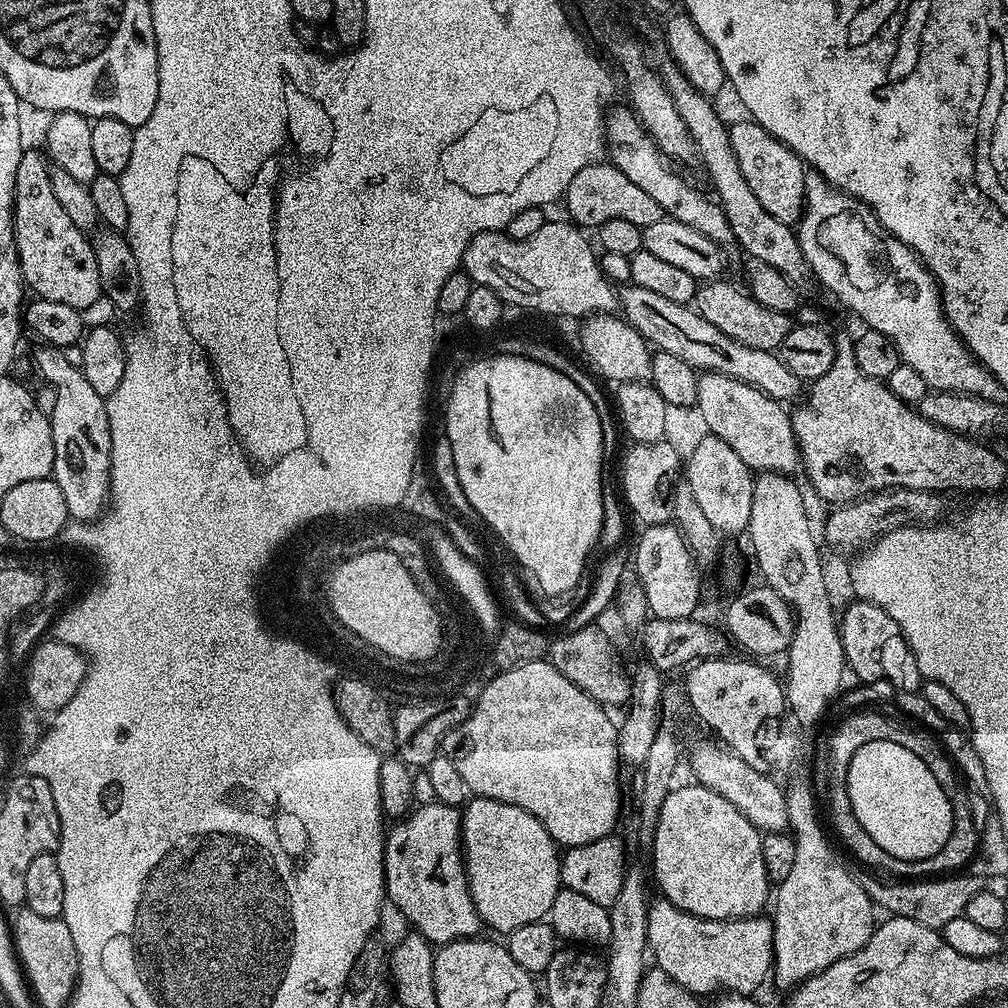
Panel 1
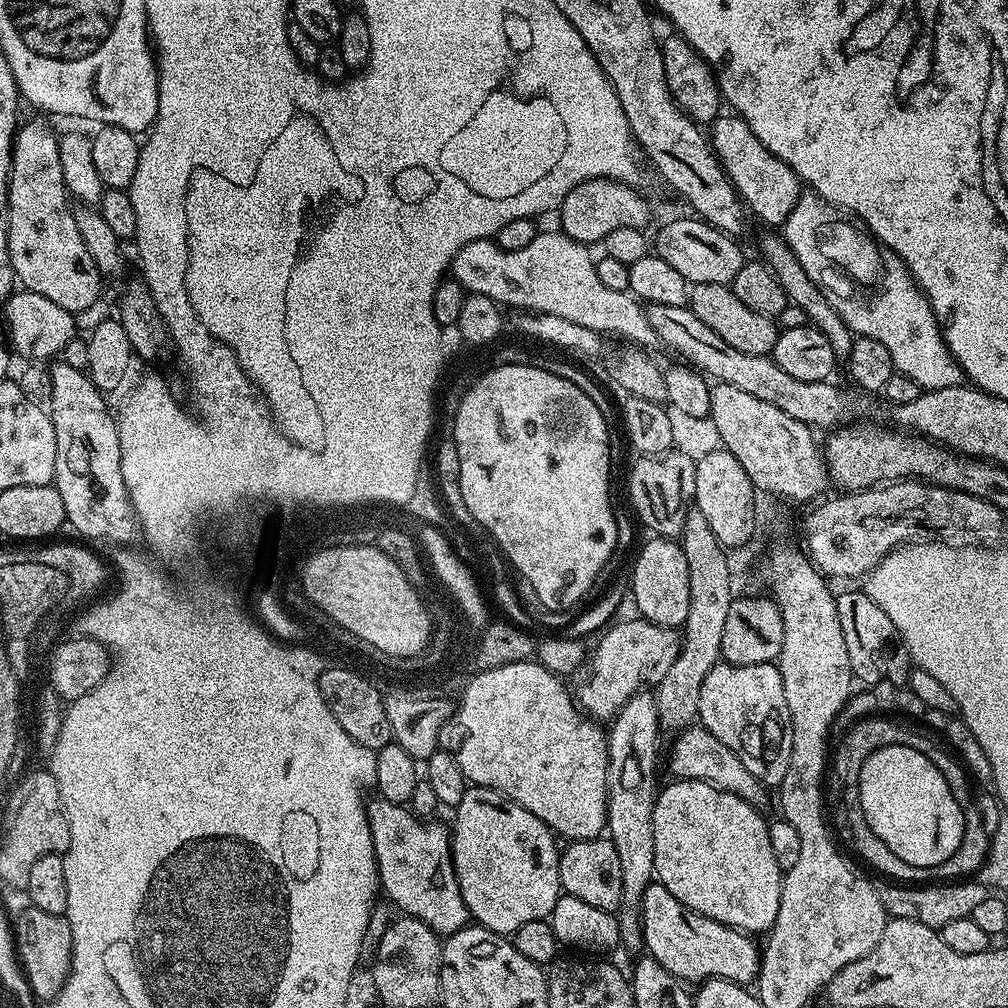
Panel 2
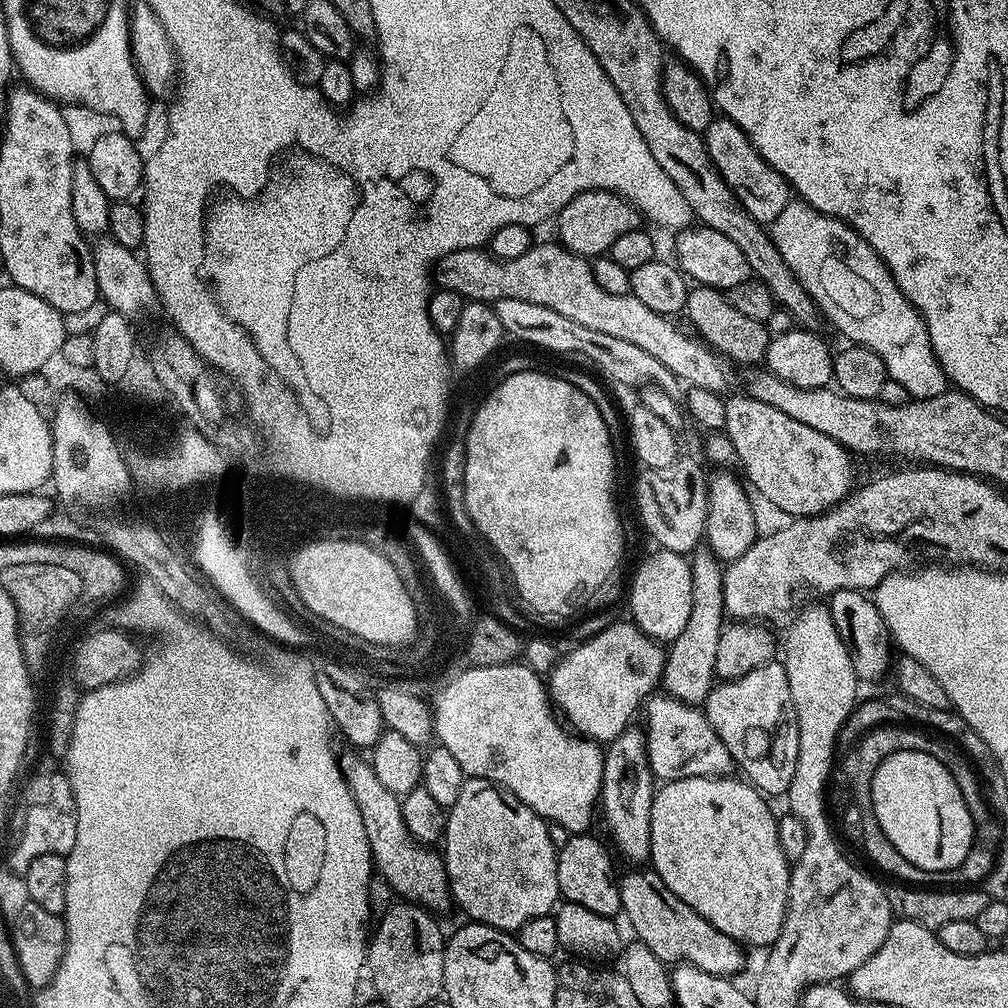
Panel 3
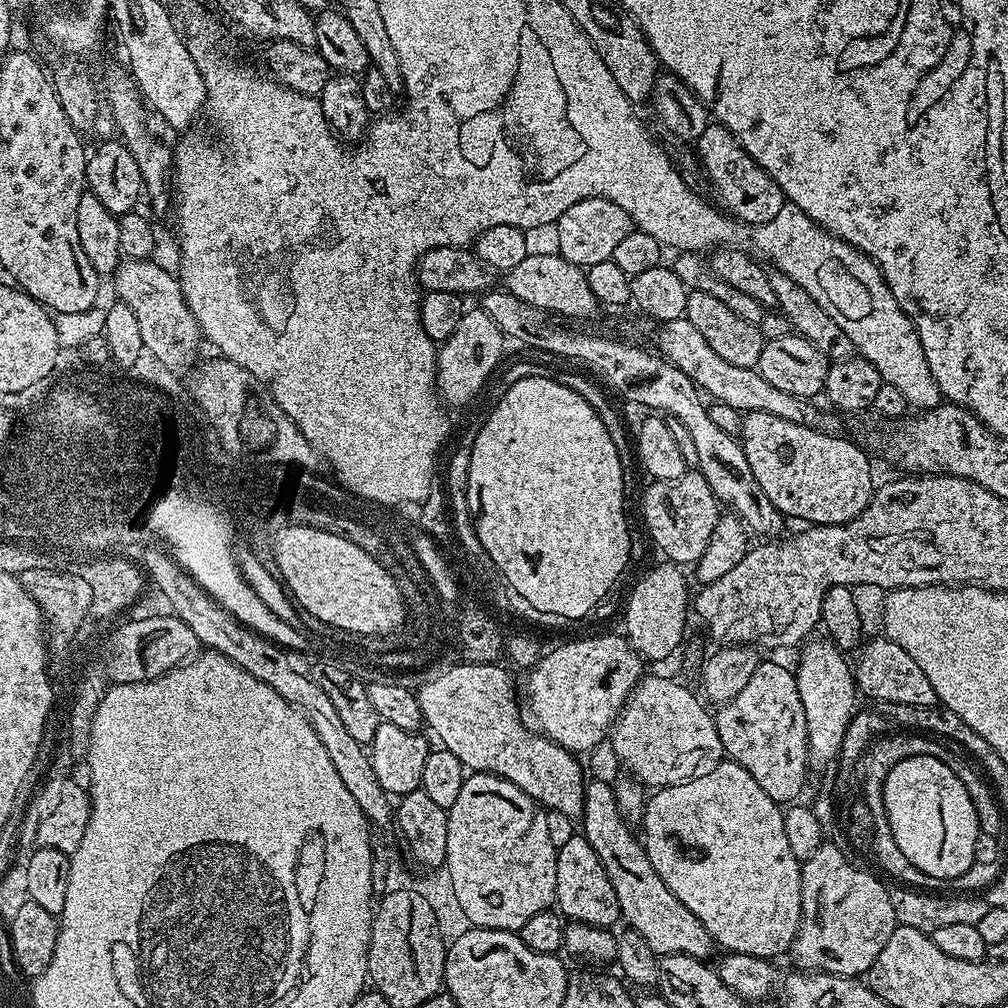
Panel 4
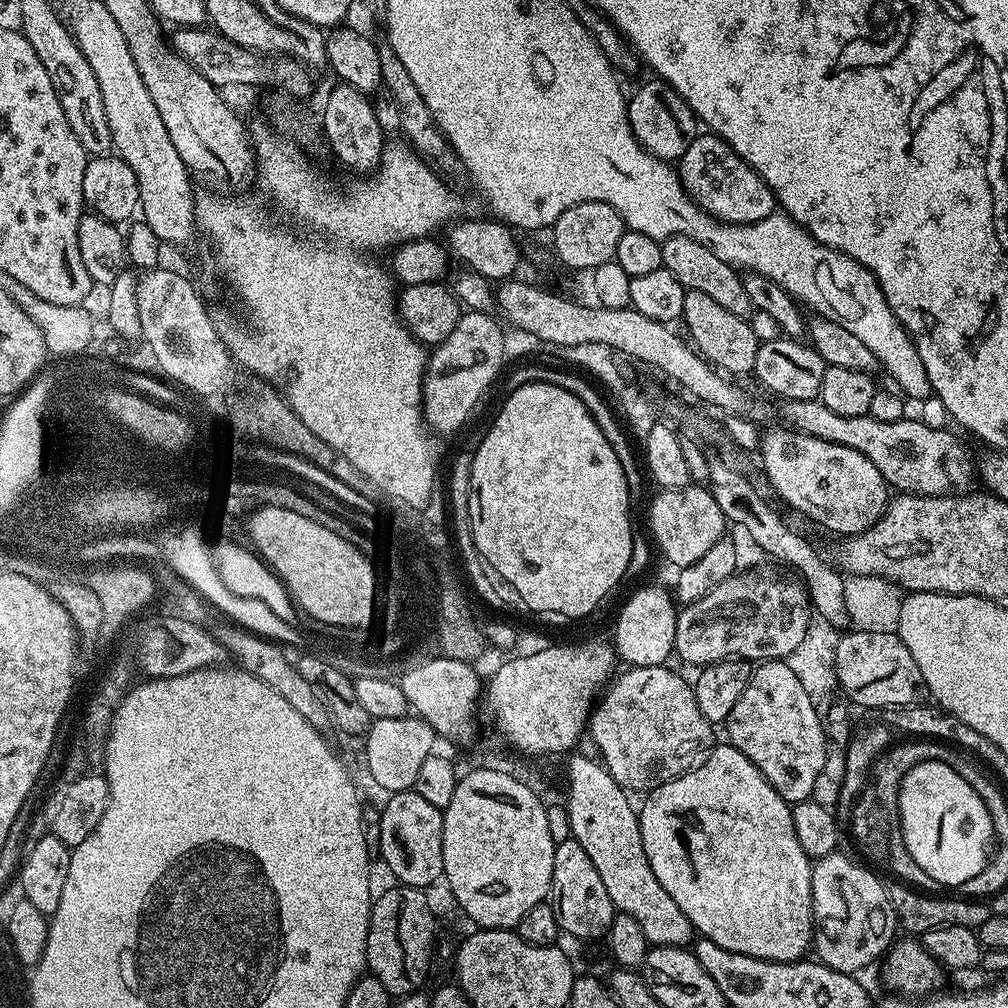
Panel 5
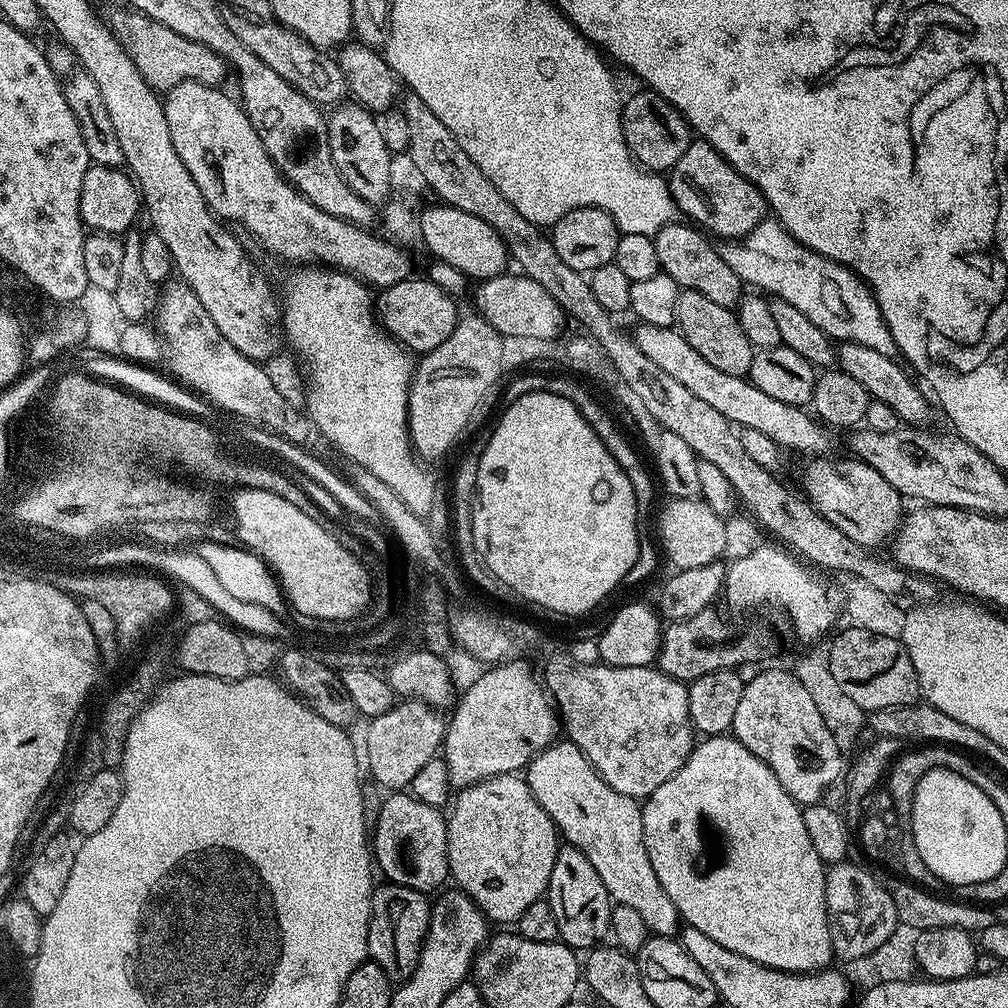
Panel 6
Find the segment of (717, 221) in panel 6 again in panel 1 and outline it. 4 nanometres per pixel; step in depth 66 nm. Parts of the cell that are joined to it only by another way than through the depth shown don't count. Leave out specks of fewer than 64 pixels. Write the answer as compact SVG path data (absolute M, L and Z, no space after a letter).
M743 118L729 127L730 146L734 148L734 158L738 158L738 170L742 170L742 178L754 190L755 197L767 213L782 223L791 226L799 225L804 214L804 191L806 182L804 173L806 165L794 150L790 150L778 138L774 138L761 124L751 118Z

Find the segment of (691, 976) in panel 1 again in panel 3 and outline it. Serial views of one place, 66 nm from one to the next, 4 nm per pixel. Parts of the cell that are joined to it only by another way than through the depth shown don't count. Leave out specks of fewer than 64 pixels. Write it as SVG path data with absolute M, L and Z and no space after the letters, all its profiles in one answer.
M628 870L619 877L623 915L632 923L635 939L642 941L658 958L669 966L693 964L706 974L735 977L735 972L744 964L745 949L734 938L722 934L702 914L698 914L678 894L674 894L662 882L655 870Z

